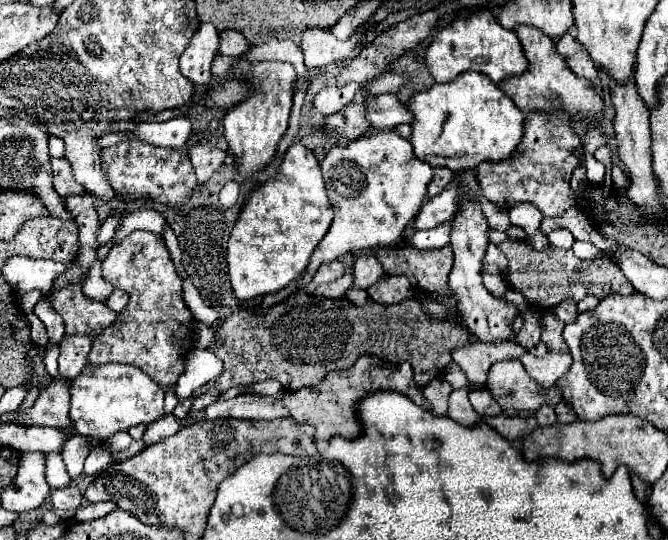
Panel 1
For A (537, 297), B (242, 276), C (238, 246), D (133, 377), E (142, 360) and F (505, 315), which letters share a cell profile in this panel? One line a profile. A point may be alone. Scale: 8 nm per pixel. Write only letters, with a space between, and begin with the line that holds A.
A
B C
D
E
F

